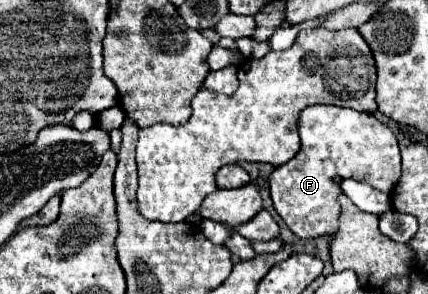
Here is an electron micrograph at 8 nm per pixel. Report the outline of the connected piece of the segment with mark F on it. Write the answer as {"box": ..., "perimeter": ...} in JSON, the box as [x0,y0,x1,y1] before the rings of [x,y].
{"box":[270,105,400,239],"perimeter":[[[310,105],[302,109],[298,117],[298,133],[301,141],[300,151],[288,163],[276,167],[270,177],[274,209],[297,237],[308,239],[332,235],[338,227],[340,205],[336,197],[340,187],[332,183],[332,177],[354,179],[384,193],[392,193],[400,181],[400,149],[396,143],[396,135],[370,113],[358,113],[354,109],[344,109],[336,105]]]}

